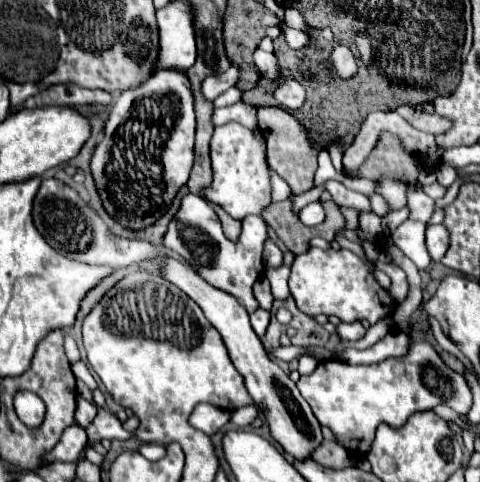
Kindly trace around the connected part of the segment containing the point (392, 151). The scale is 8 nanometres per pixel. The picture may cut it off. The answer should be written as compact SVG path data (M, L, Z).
M381 134L375 150L367 156L367 162L363 162L363 166L359 166L355 174L343 170L343 176L375 180L387 174L391 178L415 182L417 166L419 162L415 162L415 158L407 154L407 150L403 150L403 142L399 142L399 138L395 138L393 134Z

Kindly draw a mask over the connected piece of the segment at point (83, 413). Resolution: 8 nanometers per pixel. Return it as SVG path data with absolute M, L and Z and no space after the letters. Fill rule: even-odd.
M79 394L79 398L77 398L77 412L75 412L77 422L81 422L81 426L85 428L85 426L91 424L91 420L93 420L95 414L97 414L95 404L91 404L89 400L85 400L85 398Z

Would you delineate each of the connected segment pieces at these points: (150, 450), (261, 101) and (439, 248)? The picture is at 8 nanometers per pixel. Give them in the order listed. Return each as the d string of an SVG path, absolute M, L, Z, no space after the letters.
M141 444L139 452L147 458L147 460L161 460L165 456L165 446L163 444Z
M261 78L255 88L251 88L249 92L243 92L243 102L251 104L251 106L257 106L257 108L265 106L267 102L271 102L271 96L273 96L275 88L277 88L277 82L269 82L269 80Z
M443 224L427 226L427 250L435 262L439 262L449 248L449 230Z

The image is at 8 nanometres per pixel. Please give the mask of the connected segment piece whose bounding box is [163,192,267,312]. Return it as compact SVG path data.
M187 192L181 198L181 206L173 220L167 226L167 232L163 236L163 244L183 256L207 282L227 294L233 294L247 312L253 312L259 308L255 296L253 296L253 284L263 274L263 242L267 240L267 226L261 216L247 216L241 220L241 236L237 242L227 240L219 216L215 210L205 202L201 196Z

